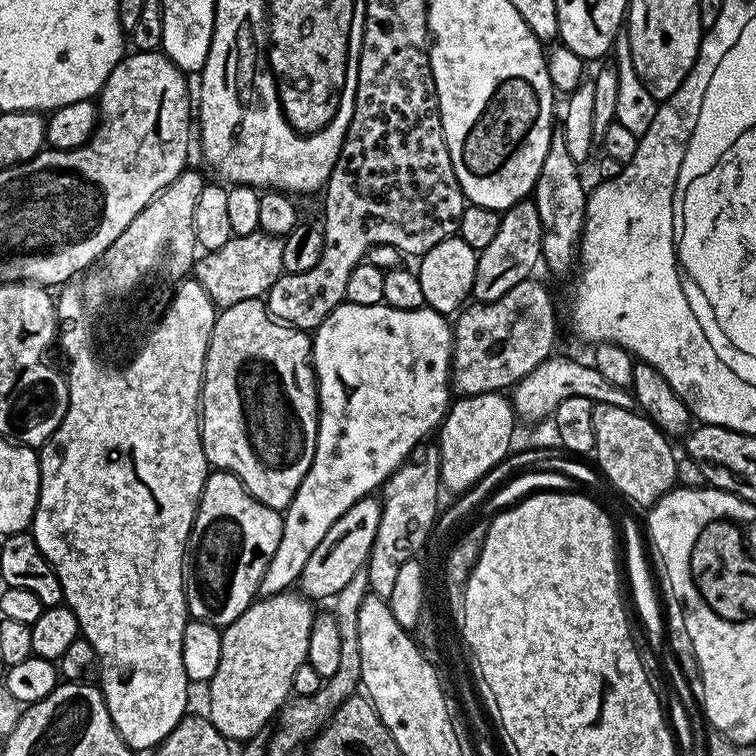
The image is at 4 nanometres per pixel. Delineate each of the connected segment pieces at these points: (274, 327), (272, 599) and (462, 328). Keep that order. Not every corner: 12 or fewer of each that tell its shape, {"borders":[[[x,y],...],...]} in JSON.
{"borders":[[[263,299],[208,339],[209,465],[290,506],[316,449],[307,331]],[[257,598],[221,631],[206,716],[265,731],[308,659],[313,601]],[[536,278],[452,324],[450,388],[504,392],[553,355]]]}

